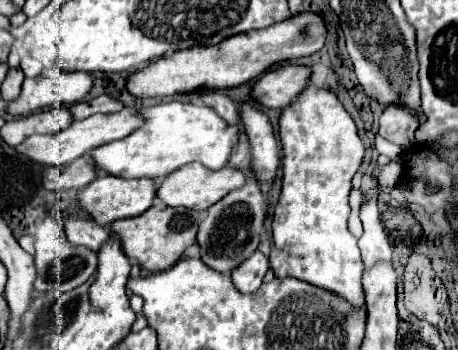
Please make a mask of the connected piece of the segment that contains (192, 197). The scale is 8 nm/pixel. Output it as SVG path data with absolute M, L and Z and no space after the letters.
M187 163L163 179L163 183L157 189L157 199L167 203L169 207L189 207L205 211L207 207L211 207L211 203L223 199L223 195L243 187L245 181L245 173L237 167L223 167L219 171L211 171L209 167L201 167L201 163Z

